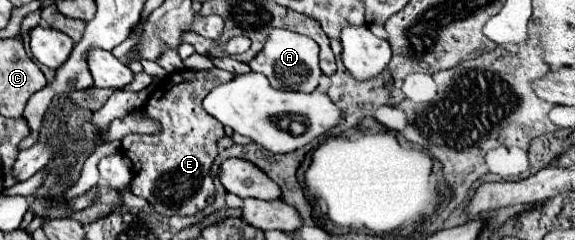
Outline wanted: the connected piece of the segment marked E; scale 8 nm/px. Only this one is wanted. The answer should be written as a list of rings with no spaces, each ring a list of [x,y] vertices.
[[[218,68],[164,76],[142,106],[142,112],[160,124],[160,132],[130,134],[122,140],[122,152],[134,164],[132,192],[144,196],[164,216],[196,214],[214,200],[210,166],[218,156],[218,138],[224,136],[224,126],[202,108],[202,100],[210,88],[232,78],[234,74]]]

